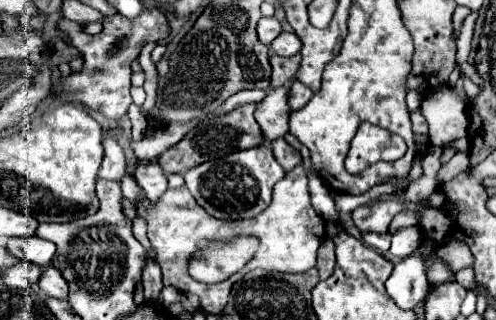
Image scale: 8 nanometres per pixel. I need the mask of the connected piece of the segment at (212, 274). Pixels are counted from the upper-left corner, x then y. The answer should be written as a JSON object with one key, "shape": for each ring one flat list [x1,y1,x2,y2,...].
{"shape":[[238,236,228,242,202,240,188,260,188,272,198,282,218,284,242,270,258,246,258,239,250,236]]}

